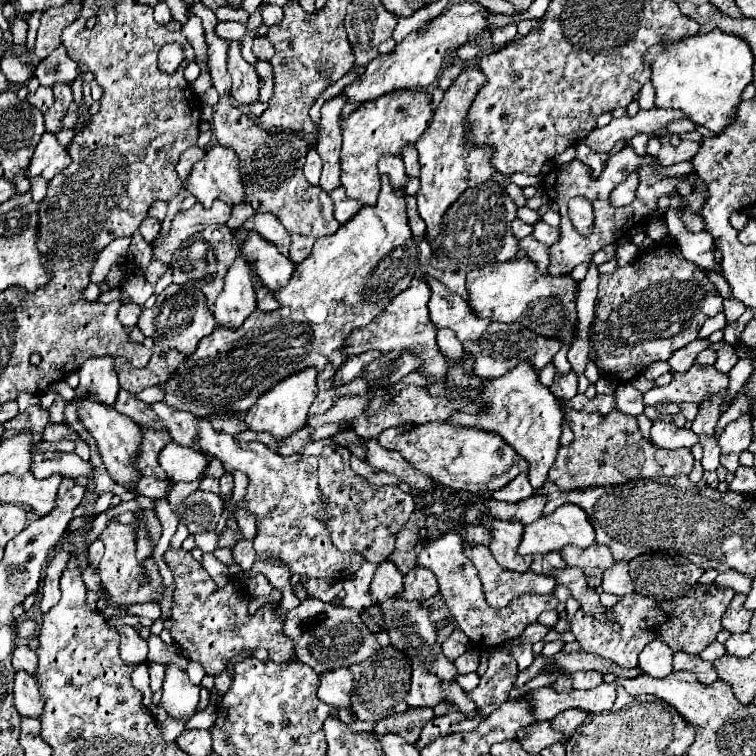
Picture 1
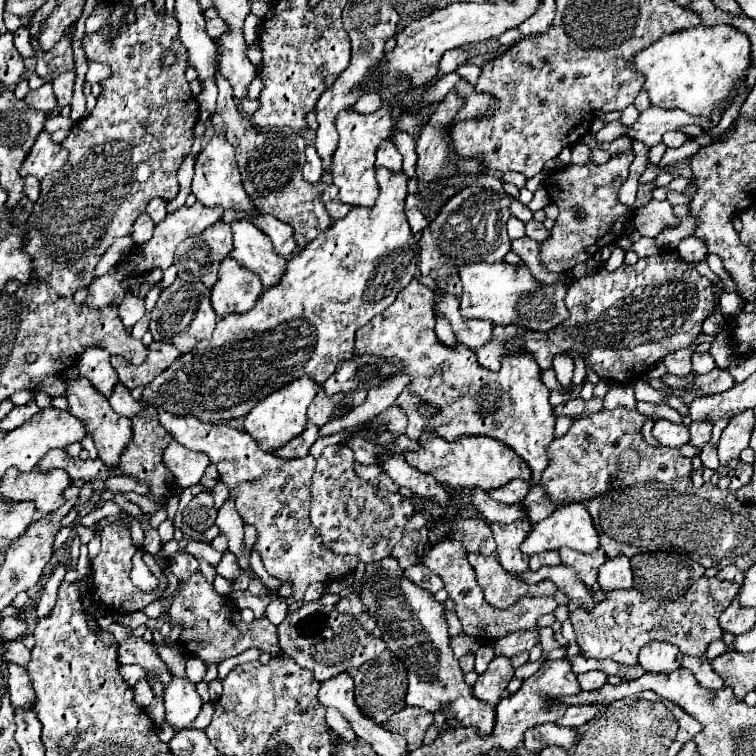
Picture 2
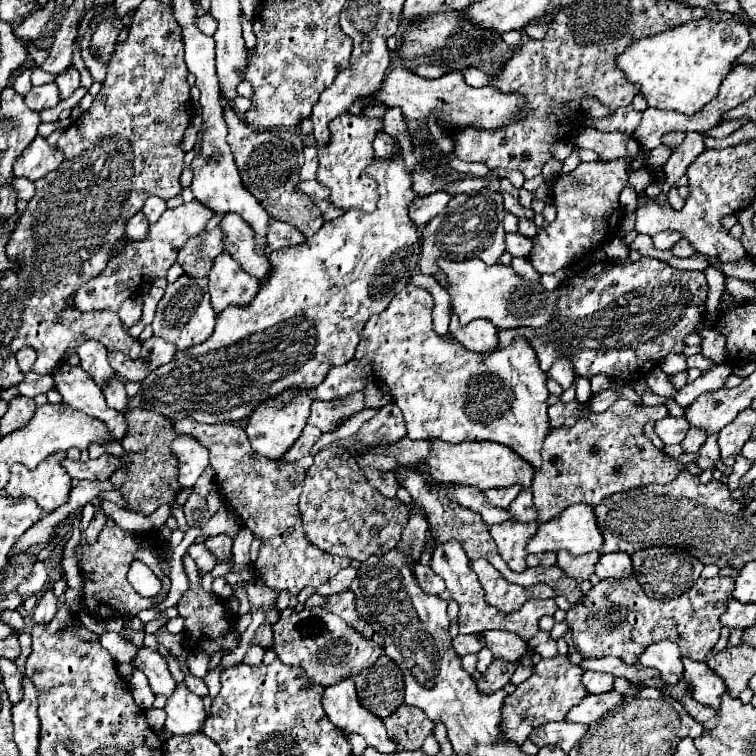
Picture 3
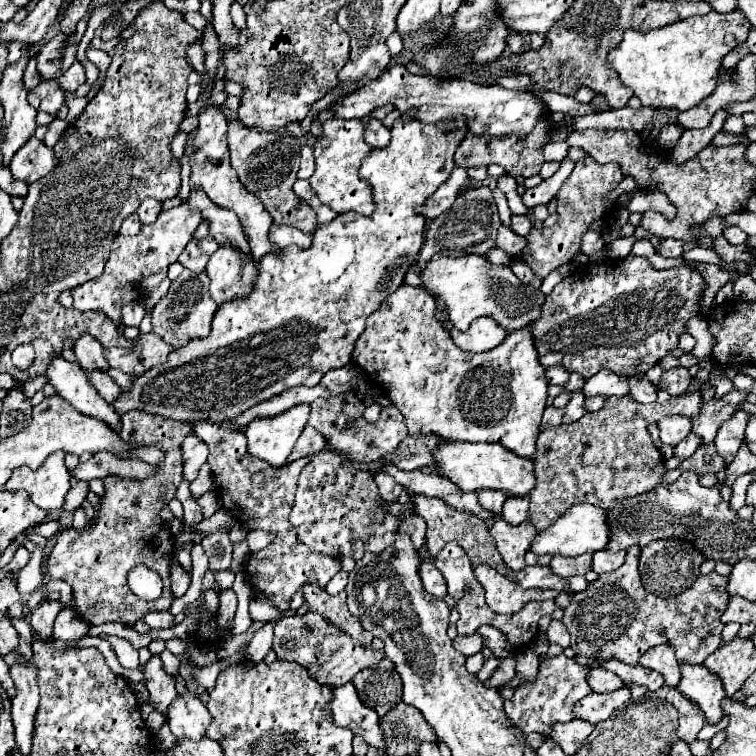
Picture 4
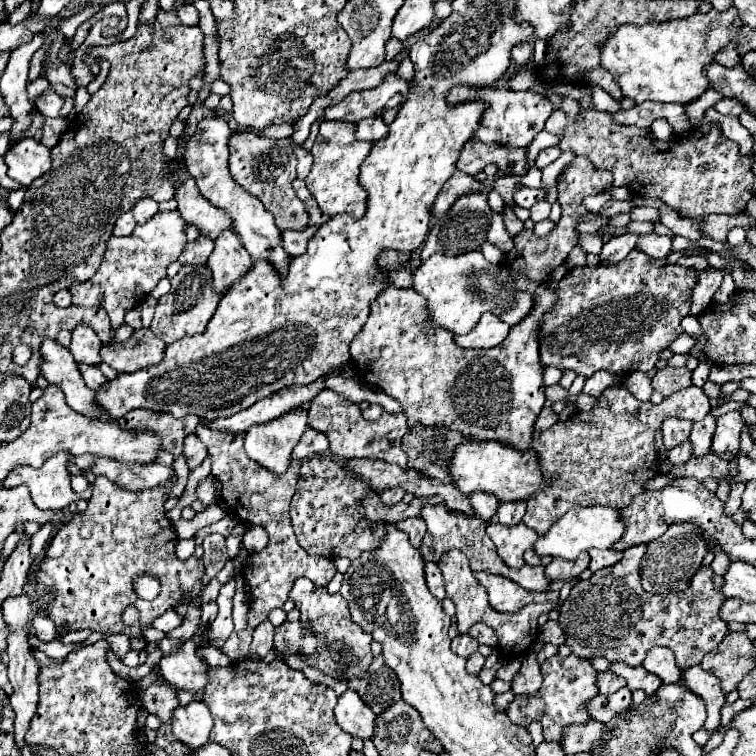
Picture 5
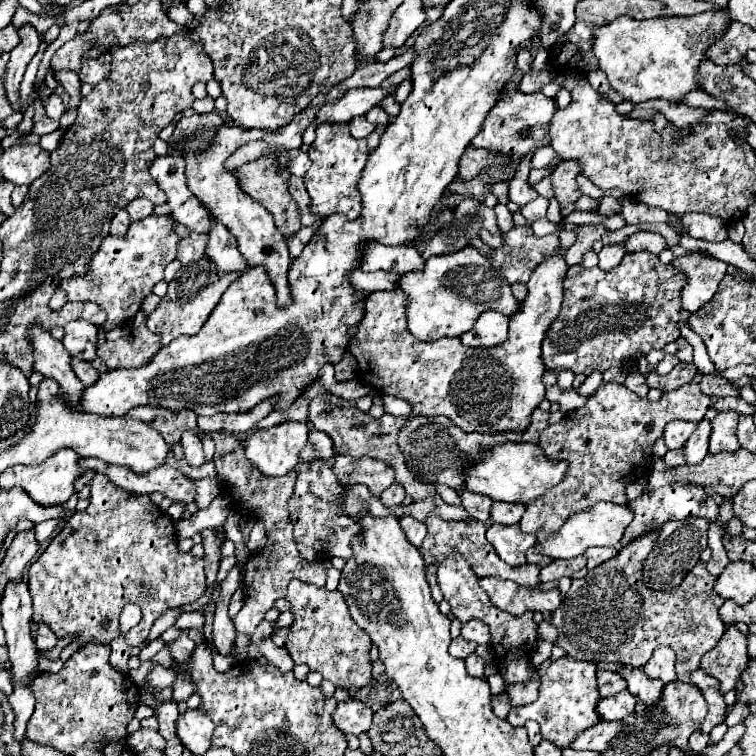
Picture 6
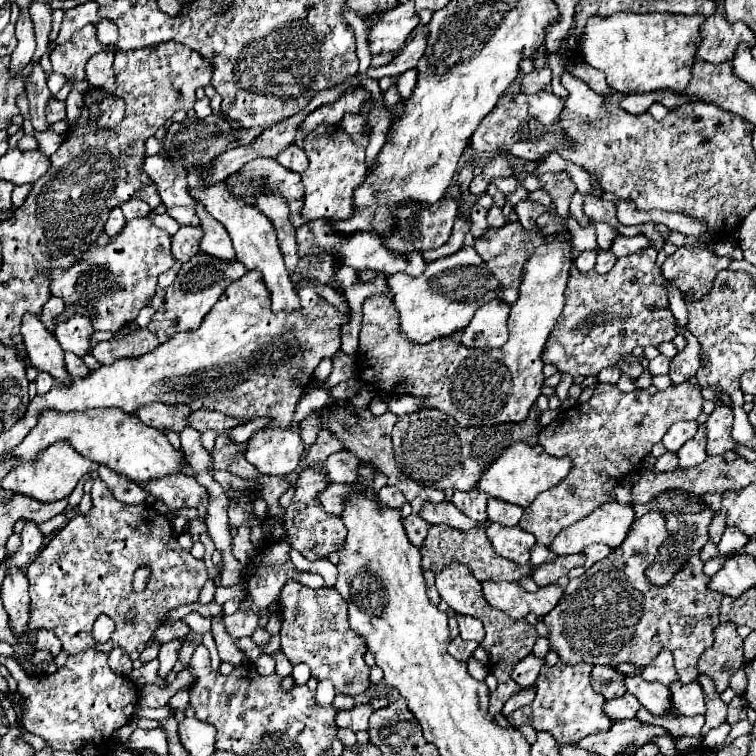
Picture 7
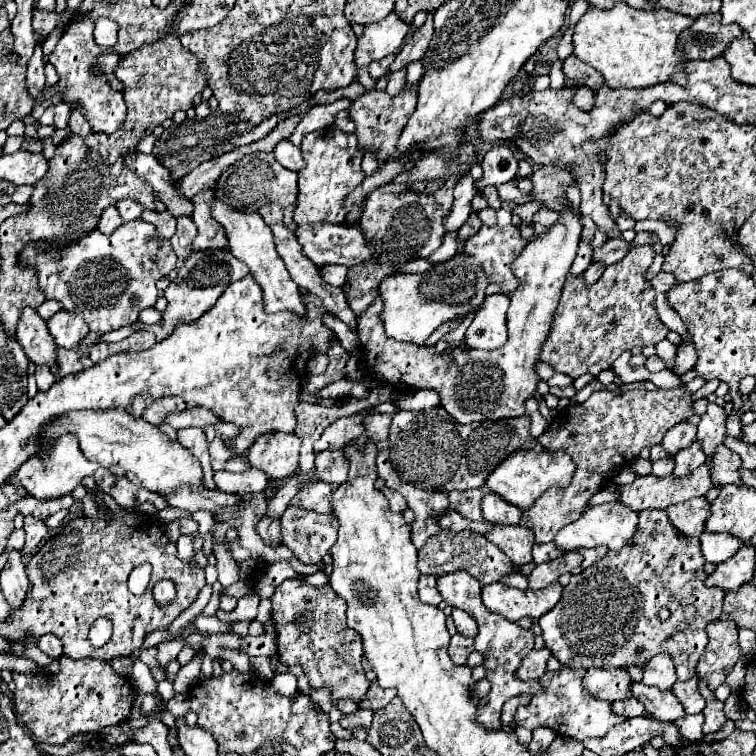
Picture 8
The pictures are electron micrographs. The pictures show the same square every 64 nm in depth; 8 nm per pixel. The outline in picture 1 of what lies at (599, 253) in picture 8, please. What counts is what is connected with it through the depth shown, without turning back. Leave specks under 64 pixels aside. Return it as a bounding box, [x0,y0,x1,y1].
[666,208,722,274]

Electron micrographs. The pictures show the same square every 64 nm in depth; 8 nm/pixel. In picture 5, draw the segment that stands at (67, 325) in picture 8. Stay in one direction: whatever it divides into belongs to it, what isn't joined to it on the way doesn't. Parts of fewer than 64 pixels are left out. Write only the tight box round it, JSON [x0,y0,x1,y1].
[70,324,102,366]

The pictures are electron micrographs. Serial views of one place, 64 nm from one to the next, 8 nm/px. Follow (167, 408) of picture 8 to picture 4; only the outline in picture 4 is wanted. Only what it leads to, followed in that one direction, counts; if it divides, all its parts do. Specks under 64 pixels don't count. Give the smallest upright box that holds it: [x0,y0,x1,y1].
[48,412,192,626]

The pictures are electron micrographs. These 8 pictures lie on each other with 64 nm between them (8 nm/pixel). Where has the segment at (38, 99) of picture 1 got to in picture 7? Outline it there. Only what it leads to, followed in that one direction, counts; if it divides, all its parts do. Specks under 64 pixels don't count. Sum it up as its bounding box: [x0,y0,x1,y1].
[46,96,66,124]

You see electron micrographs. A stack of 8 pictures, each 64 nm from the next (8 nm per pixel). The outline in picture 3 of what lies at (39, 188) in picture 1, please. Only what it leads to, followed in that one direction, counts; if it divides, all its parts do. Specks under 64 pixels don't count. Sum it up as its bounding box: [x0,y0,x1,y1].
[12,178,34,200]

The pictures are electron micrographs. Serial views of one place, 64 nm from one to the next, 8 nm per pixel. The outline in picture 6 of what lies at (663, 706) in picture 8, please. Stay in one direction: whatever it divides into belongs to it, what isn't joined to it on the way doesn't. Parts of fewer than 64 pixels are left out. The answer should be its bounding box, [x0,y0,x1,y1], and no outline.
[618,666,664,706]

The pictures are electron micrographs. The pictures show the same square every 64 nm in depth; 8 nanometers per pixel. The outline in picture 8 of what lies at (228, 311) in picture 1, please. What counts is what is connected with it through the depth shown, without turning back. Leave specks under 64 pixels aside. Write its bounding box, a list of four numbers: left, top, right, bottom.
[194,190,228,250]

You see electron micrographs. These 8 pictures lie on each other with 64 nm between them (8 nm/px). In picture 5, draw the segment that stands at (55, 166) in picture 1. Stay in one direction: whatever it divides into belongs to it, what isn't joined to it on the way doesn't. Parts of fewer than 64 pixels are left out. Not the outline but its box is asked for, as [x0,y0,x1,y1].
[4,138,52,186]

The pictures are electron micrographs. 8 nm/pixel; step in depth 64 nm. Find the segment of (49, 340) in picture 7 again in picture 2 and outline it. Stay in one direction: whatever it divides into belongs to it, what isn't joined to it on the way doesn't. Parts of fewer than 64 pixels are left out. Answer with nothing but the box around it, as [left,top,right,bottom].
[64,376,132,470]

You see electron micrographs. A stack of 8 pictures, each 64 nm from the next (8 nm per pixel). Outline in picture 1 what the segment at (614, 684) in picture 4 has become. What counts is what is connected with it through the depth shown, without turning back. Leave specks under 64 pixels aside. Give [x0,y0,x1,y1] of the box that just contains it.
[570,672,602,690]

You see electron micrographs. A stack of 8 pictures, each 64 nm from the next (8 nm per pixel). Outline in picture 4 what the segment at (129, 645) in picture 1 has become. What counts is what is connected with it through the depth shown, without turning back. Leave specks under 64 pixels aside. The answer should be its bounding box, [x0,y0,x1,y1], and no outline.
[142,656,178,714]

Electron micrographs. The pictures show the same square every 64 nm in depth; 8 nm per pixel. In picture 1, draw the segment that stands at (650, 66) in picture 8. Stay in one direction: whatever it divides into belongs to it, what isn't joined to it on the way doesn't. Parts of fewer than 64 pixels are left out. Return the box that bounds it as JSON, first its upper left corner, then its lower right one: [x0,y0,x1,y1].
[644,30,754,134]

